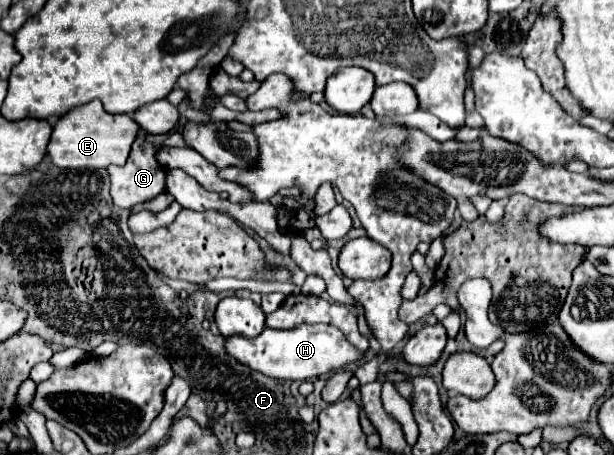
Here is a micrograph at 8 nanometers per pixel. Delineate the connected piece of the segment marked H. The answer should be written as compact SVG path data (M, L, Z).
M301 325L299 329L291 331L277 331L277 329L263 329L257 337L227 337L225 351L229 357L237 359L239 363L275 379L311 379L333 369L341 369L349 363L355 363L363 357L351 343L339 333L339 329L331 325Z

